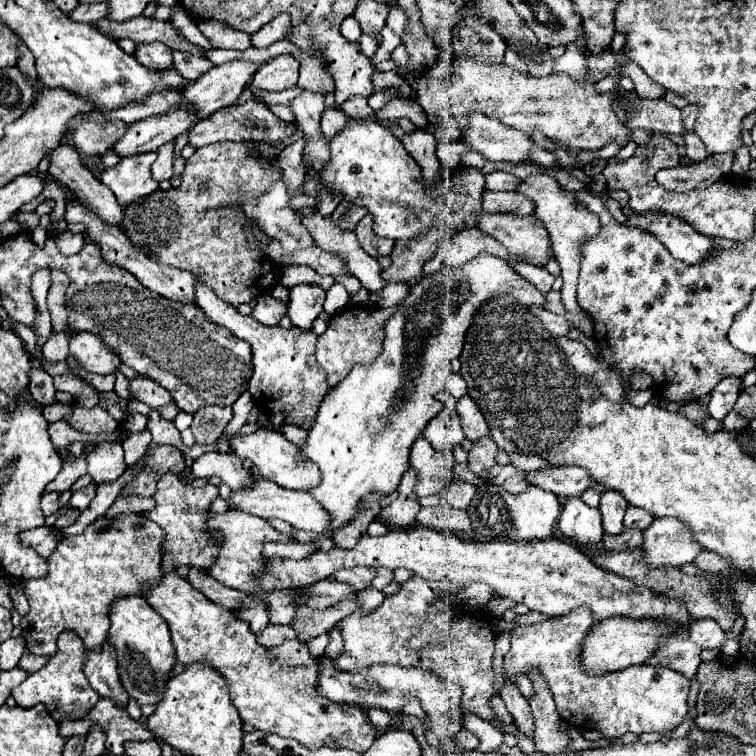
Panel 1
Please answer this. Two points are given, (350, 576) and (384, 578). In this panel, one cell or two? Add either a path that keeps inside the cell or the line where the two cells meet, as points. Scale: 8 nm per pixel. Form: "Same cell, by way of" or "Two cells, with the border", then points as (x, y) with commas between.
Two cells, with the border (372, 586), (371, 583), (374, 580), (374, 578), (376, 578), (376, 569)

